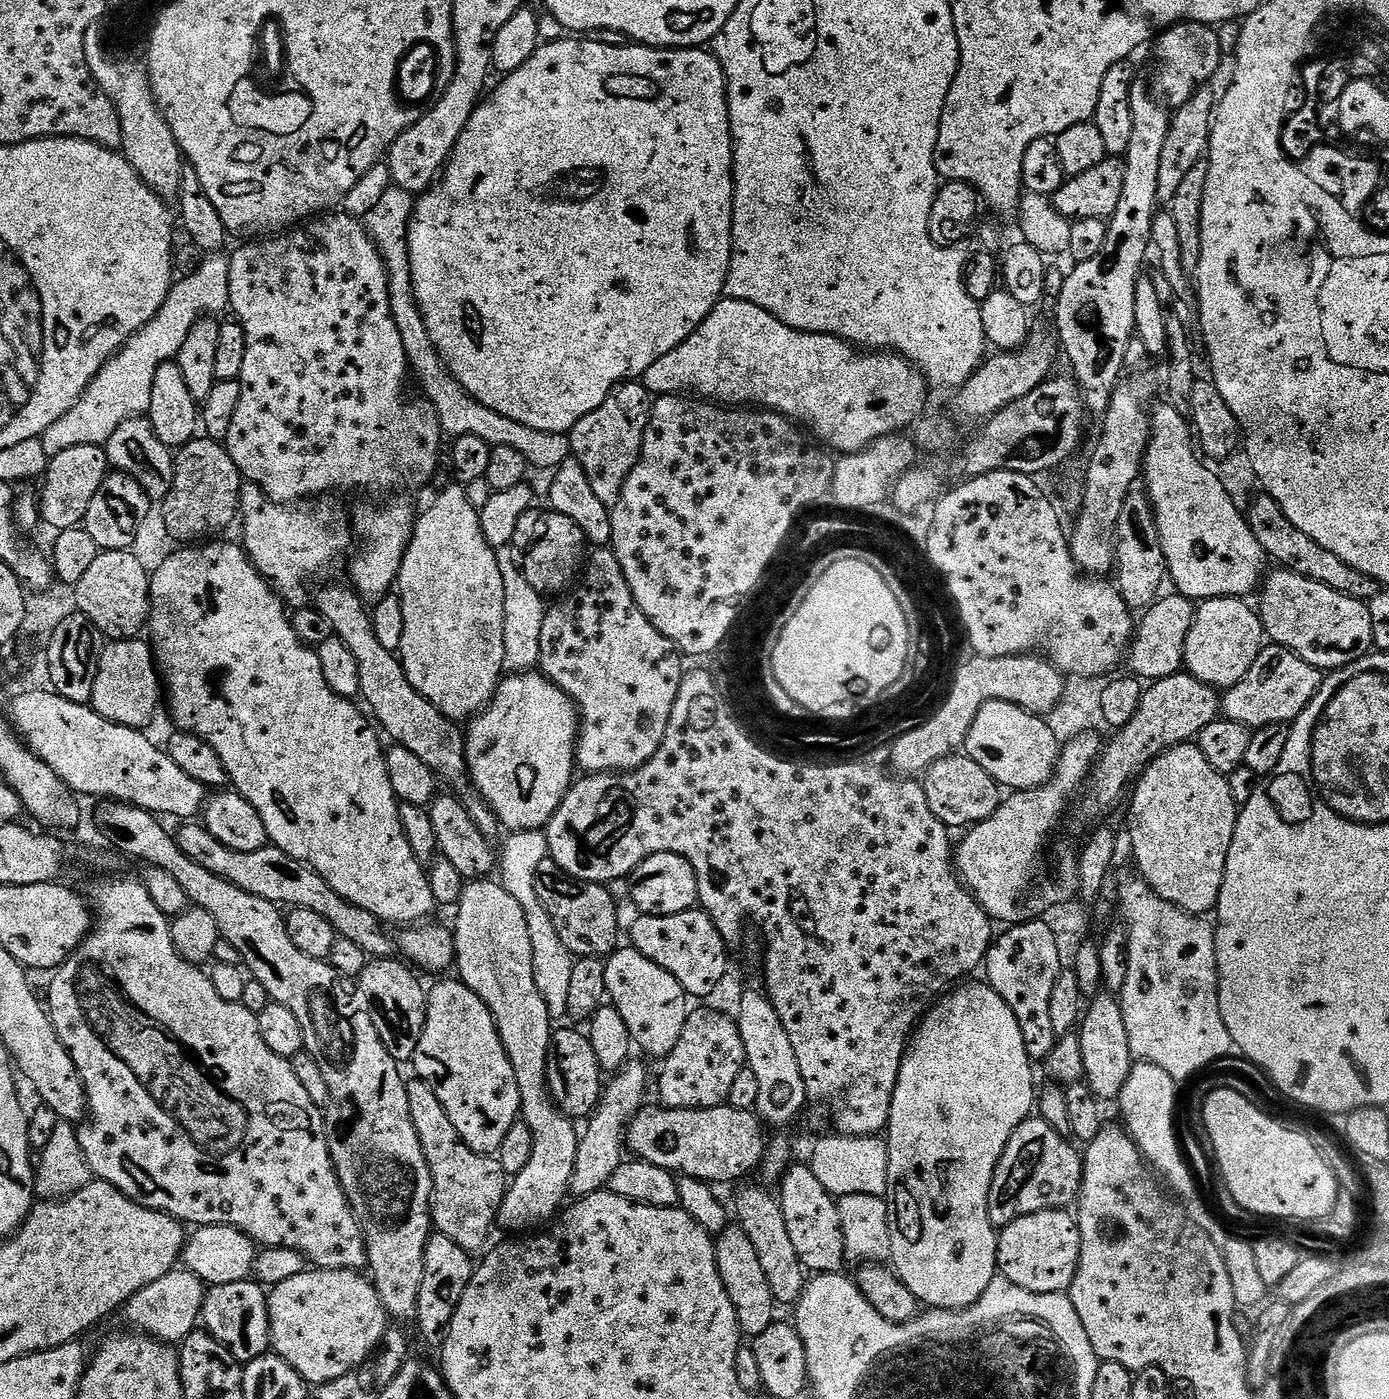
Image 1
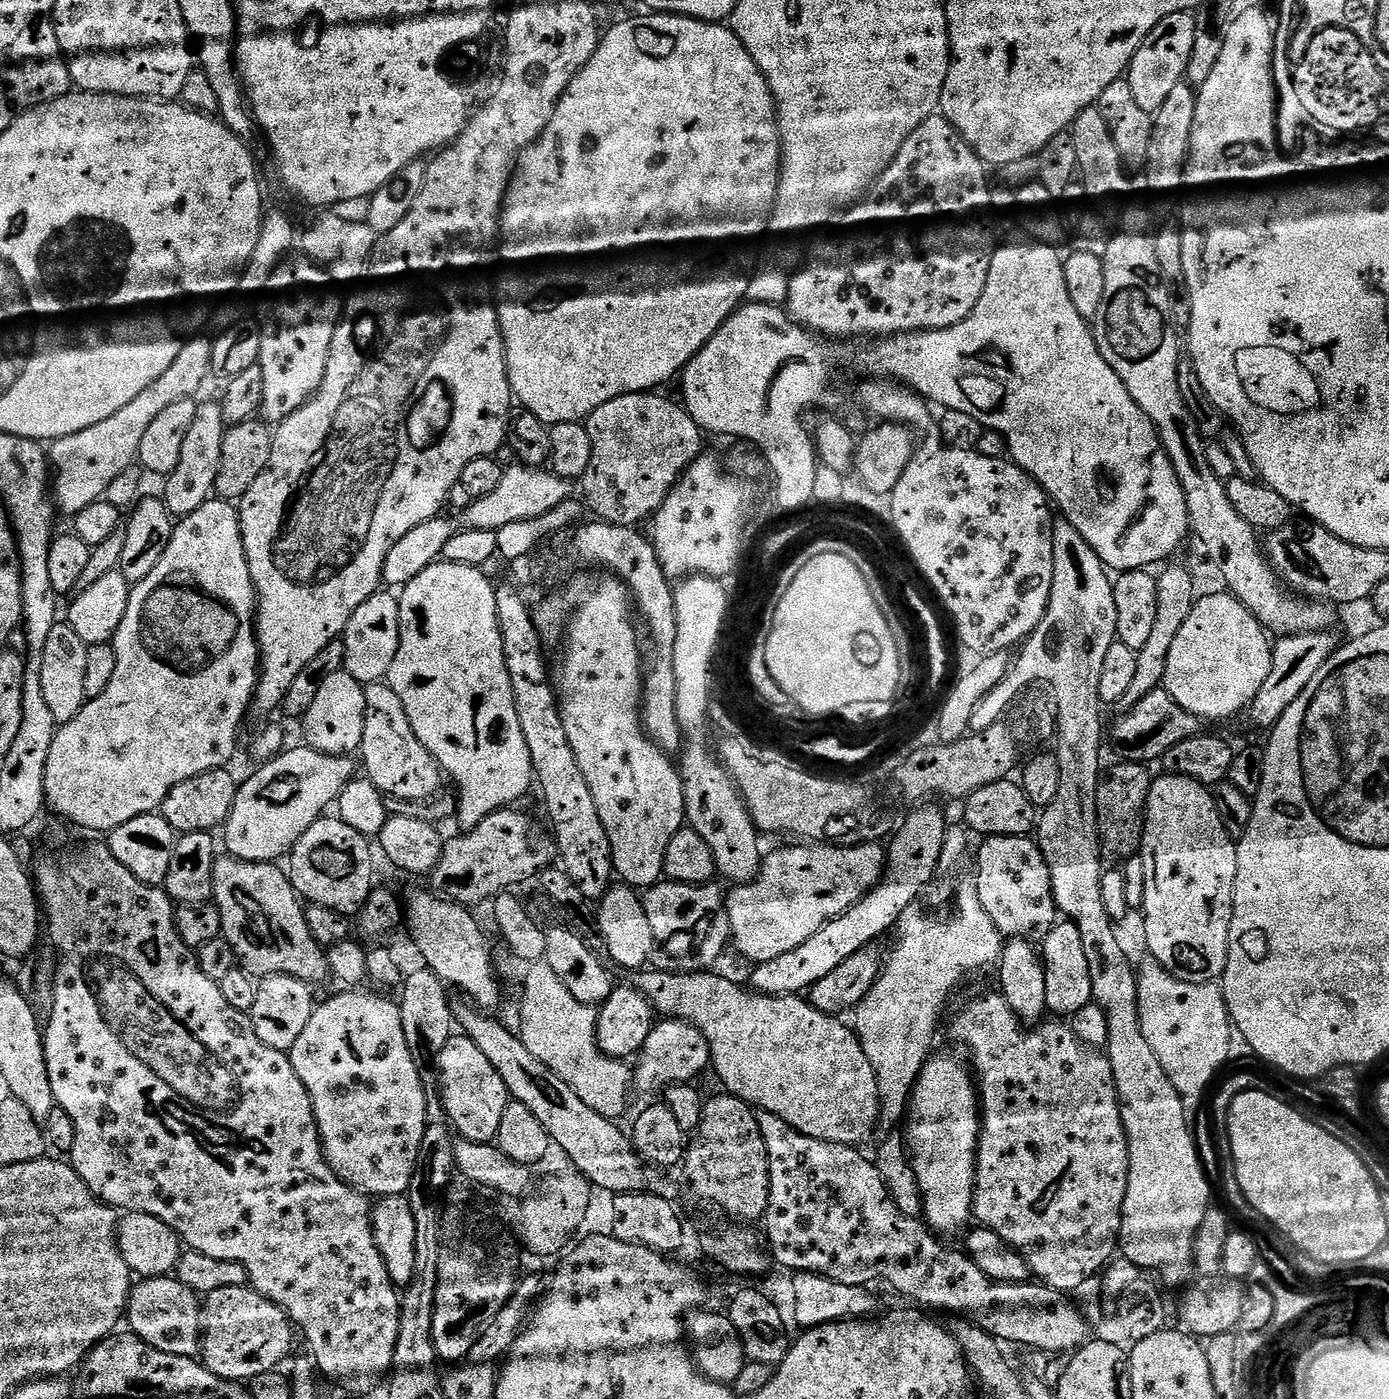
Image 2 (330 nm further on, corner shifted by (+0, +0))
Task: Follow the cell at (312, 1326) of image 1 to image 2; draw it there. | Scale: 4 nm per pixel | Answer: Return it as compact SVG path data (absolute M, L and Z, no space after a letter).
M226 1286L226 1290L214 1290L207 1293L202 1304L202 1363L218 1378L253 1380L258 1374L279 1369L280 1363L293 1355L292 1331L294 1325L287 1312L252 1287Z

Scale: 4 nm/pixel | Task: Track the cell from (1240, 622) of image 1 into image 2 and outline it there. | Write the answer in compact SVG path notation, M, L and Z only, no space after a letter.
M1224 590L1219 591L1213 596L1201 595L1195 601L1182 630L1178 632L1178 638L1174 638L1174 646L1170 646L1170 658L1166 658L1166 674L1162 685L1174 702L1182 706L1182 710L1194 714L1201 722L1228 720L1240 711L1241 715L1251 705L1258 690L1262 690L1262 682L1266 682L1272 665L1273 641L1269 633L1235 596Z

